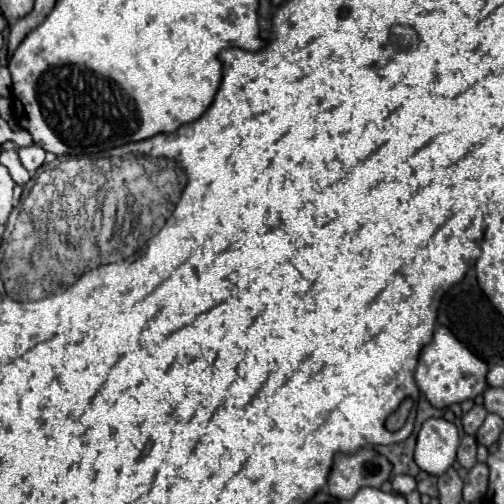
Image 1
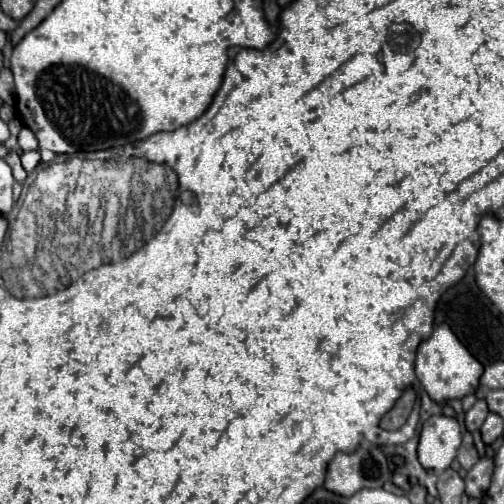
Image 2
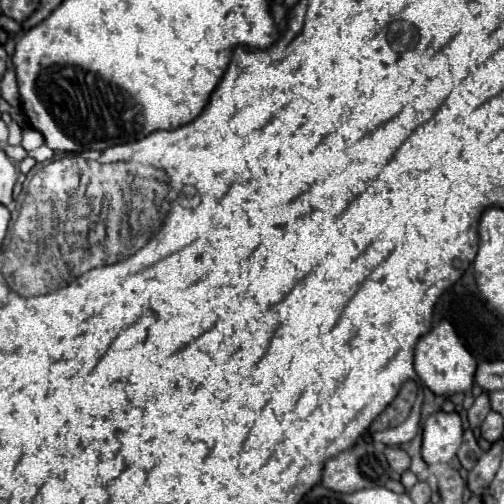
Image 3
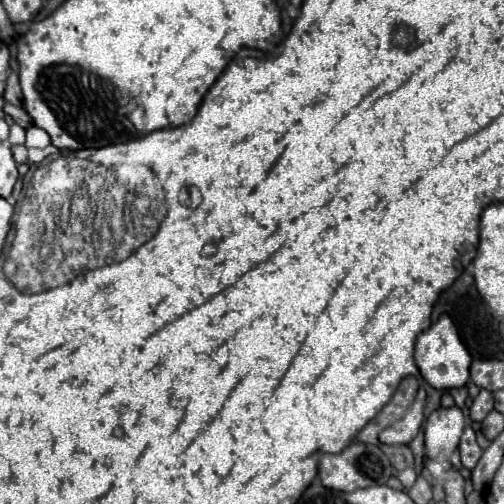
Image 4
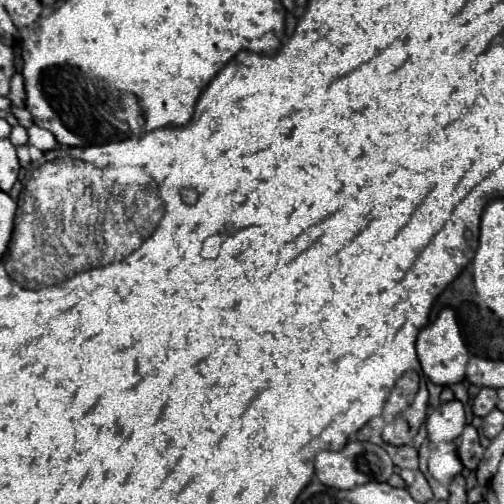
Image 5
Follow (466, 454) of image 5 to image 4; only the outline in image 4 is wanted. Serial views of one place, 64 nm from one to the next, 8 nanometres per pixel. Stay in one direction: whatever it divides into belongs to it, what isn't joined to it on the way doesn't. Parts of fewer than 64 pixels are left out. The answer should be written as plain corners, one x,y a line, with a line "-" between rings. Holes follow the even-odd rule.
466,428
464,434
462,434
462,440
460,440
460,458
462,458
462,466
472,470
476,466
476,462
480,460
482,456
483,449
478,446
476,442
476,432
472,428

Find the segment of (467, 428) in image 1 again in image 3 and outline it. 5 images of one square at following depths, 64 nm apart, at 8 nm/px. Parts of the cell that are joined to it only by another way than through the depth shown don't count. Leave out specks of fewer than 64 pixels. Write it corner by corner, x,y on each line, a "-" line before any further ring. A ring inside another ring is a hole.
482,392
482,394
474,400
472,408
468,410
468,420
470,420
470,426
472,426
472,428
480,426
480,424
484,422
486,414
488,414
490,410
492,410
492,408
490,408
490,398
488,398
488,392

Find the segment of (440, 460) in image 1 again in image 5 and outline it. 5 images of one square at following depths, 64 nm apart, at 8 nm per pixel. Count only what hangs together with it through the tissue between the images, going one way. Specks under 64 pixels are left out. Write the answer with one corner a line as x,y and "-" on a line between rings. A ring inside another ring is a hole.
458,400
446,402
438,408
434,408
426,420
426,430
432,440
432,448
440,442
454,442
460,438
464,430
464,406

